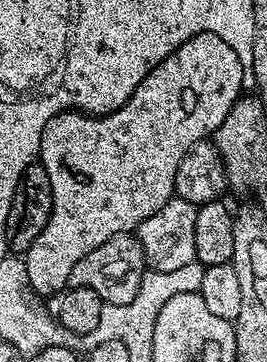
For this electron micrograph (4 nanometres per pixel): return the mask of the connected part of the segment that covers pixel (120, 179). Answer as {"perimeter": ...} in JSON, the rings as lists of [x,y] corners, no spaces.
{"perimeter":[[[205,31],[181,43],[167,59],[160,61],[160,65],[156,65],[156,69],[149,71],[144,77],[144,81],[140,81],[140,85],[136,85],[132,97],[119,111],[113,111],[107,115],[88,115],[71,109],[62,111],[46,122],[46,128],[40,141],[40,162],[44,165],[44,169],[48,169],[48,177],[52,181],[52,213],[48,217],[48,225],[44,225],[44,229],[40,229],[40,237],[36,237],[36,241],[32,241],[32,245],[24,253],[26,279],[35,296],[61,296],[70,287],[72,268],[87,253],[92,253],[92,249],[100,249],[100,245],[104,245],[104,241],[108,241],[108,237],[116,237],[116,233],[133,232],[144,221],[148,221],[148,217],[152,217],[152,213],[164,209],[164,205],[169,199],[175,198],[176,169],[180,169],[180,161],[184,161],[184,153],[188,153],[188,149],[192,149],[192,145],[196,145],[201,139],[213,136],[214,132],[218,130],[218,126],[224,121],[224,117],[228,117],[232,105],[244,91],[242,74],[244,74],[244,68],[240,57],[236,57],[236,49],[232,49],[232,45],[228,45],[228,41],[224,41],[224,37],[216,37],[216,33]]]}

